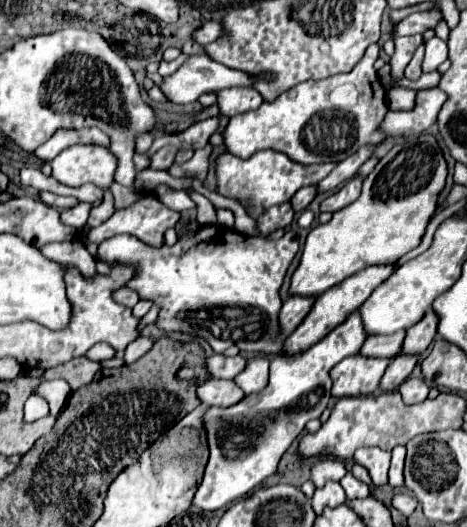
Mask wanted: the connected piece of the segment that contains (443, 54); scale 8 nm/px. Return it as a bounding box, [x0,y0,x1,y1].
[422,36,448,74]

